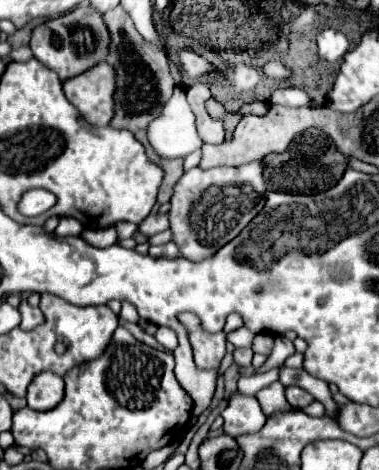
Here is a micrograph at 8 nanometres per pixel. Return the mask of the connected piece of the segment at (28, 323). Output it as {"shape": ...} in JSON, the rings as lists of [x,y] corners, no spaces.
{"shape":[[[25,298],[19,304],[19,312],[21,312],[21,328],[23,330],[31,330],[31,328],[35,328],[35,324],[39,324],[39,320],[43,320],[41,310],[29,306]]]}

